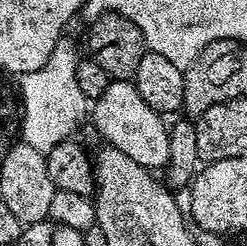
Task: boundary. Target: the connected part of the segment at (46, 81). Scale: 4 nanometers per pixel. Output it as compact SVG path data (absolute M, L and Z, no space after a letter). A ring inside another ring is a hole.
M63 37L58 40L56 49L48 57L48 61L40 69L21 76L20 87L20 135L25 142L37 144L46 139L47 148L54 147L63 139L69 139L75 133L78 122L82 119L82 110L87 110L88 101L80 93L80 85L76 85L76 69L80 52Z

